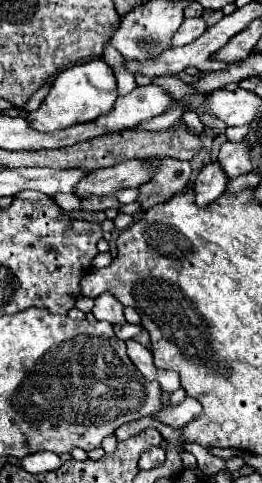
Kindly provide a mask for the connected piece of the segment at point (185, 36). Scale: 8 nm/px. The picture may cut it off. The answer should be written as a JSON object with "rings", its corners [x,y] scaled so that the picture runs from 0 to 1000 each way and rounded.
{"rings":[[[775,35],[706,39],[676,60],[676,68],[660,72],[660,97],[691,97],[691,93],[714,93],[721,85],[744,85],[752,77],[767,77],[767,68],[782,68],[782,60],[790,60],[790,48]]]}

